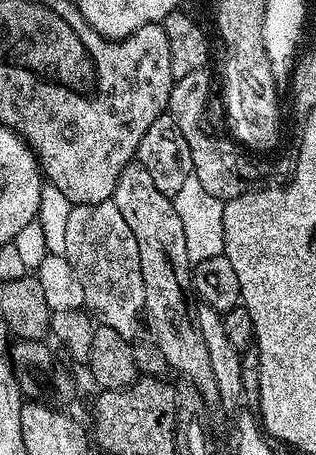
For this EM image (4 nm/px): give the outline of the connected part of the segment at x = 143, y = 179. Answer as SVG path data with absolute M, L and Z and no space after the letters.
M131 164L120 172L112 201L120 212L124 212L124 220L128 220L128 228L132 228L132 236L136 236L136 244L140 248L140 276L144 276L146 297L144 318L150 321L150 330L158 341L163 360L172 369L179 370L177 373L181 377L196 384L206 403L217 403L218 389L216 376L212 376L212 360L208 360L208 344L204 344L198 331L192 306L190 310L186 303L186 290L188 294L192 282L192 263L188 258L184 227L171 195L160 192L152 176L148 176L142 166Z

